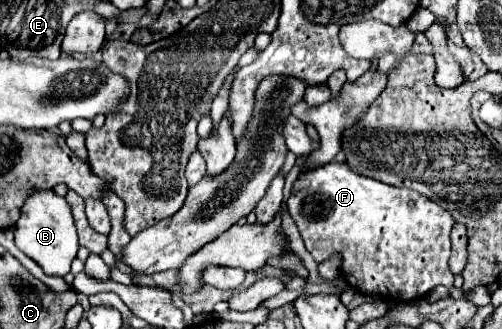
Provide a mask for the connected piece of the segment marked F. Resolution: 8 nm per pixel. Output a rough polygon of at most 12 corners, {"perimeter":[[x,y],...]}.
{"perimeter":[[348,163],[286,201],[316,263],[392,303],[452,287],[454,219]]}

